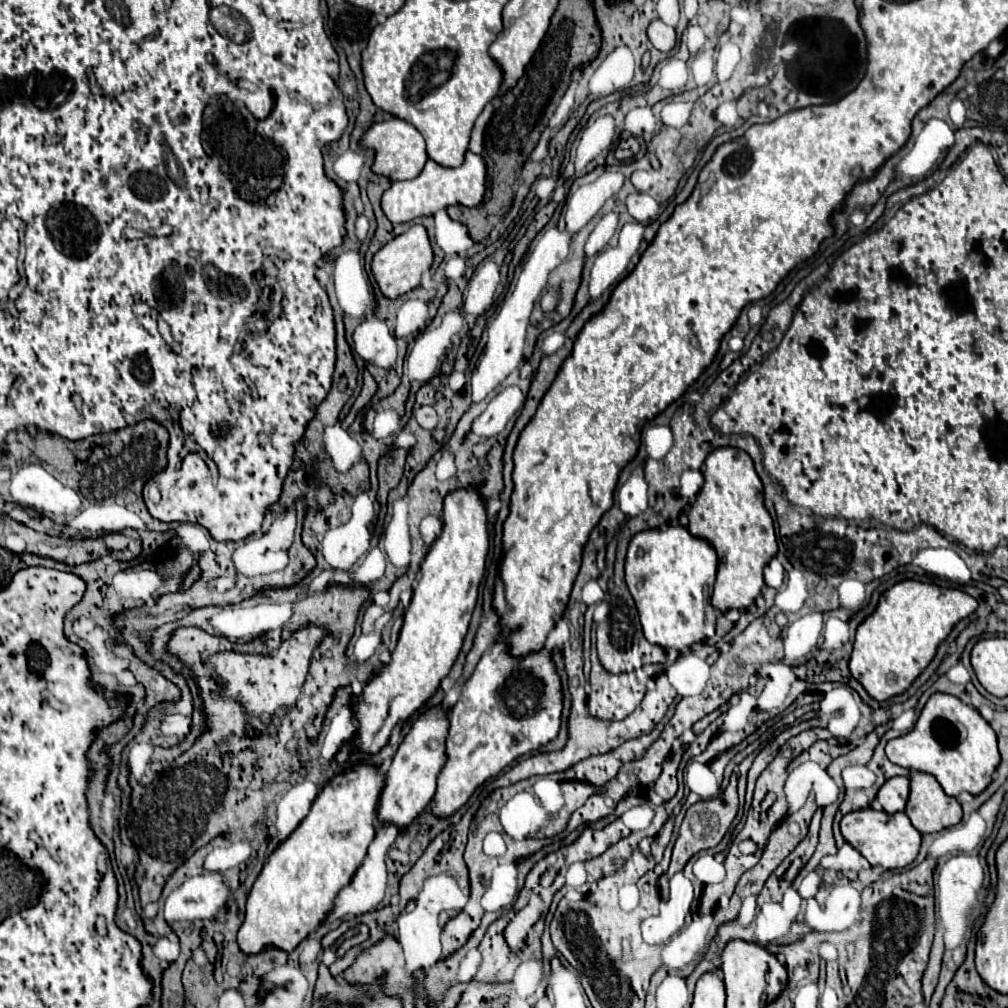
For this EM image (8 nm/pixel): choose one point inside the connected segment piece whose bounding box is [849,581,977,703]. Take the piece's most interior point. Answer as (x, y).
(893, 647)

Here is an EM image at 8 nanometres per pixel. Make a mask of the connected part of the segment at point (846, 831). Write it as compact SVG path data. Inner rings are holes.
M861 809L847 813L841 819L841 833L871 865L879 865L883 869L901 869L915 861L921 847L921 833L911 825L905 813L889 815L885 811Z

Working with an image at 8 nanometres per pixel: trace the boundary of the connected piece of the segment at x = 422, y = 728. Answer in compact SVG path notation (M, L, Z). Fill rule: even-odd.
M443 705L429 707L413 723L411 731L399 745L393 763L387 771L387 783L381 793L379 811L377 811L379 823L387 821L405 829L421 811L427 809L437 789L437 775L447 763L447 753L445 753L447 727L449 727L449 711Z

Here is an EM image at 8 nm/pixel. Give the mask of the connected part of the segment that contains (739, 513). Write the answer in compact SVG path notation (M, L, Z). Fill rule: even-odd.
M733 447L715 449L703 465L705 485L689 509L691 535L705 539L719 555L717 581L711 603L719 611L745 611L761 595L765 585L763 567L777 553L773 519L763 505L763 485L753 469L751 457Z

